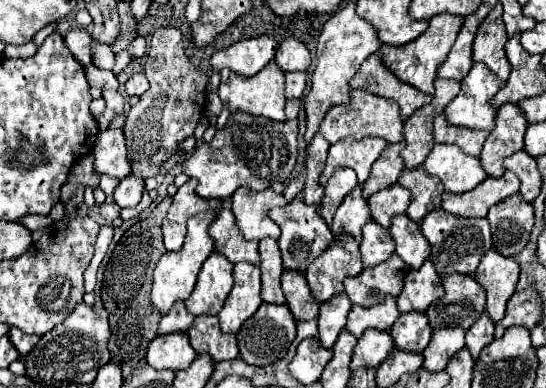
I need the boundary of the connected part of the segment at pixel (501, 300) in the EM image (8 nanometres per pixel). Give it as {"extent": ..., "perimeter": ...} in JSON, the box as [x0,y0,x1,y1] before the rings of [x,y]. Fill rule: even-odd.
{"extent":[474,250,520,322],"perimeter":[[[490,250],[476,268],[474,278],[488,294],[486,314],[492,318],[492,322],[502,320],[506,302],[516,290],[518,274],[520,274],[518,262],[514,258],[500,256],[496,250]]]}

